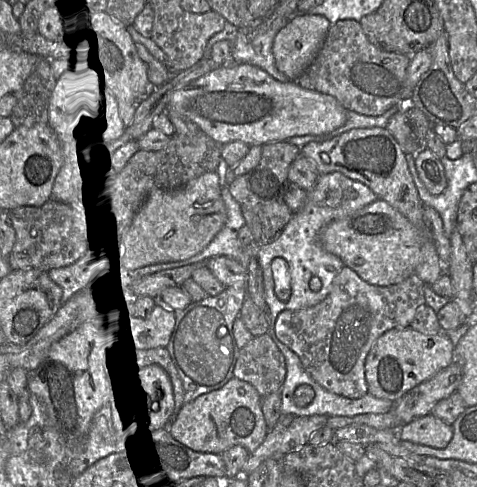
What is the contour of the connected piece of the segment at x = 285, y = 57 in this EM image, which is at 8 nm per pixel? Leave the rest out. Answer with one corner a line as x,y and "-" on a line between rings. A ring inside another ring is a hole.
295,13
273,41
277,69
297,80
317,57
331,25
322,15

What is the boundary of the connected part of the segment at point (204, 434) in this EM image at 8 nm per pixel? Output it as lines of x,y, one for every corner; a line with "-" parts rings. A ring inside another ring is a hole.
232,377
221,388
184,404
171,427
172,436
197,452
221,454
240,445
252,453
264,442
269,431
262,412
262,399
254,386

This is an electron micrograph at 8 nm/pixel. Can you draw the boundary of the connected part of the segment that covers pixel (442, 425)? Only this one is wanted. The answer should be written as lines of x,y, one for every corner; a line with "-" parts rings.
434,414
414,419
399,429
401,441
428,445
434,448
445,448
453,437
453,427

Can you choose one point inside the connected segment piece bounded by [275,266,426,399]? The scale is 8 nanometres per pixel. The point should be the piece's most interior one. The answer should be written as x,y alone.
332,339

